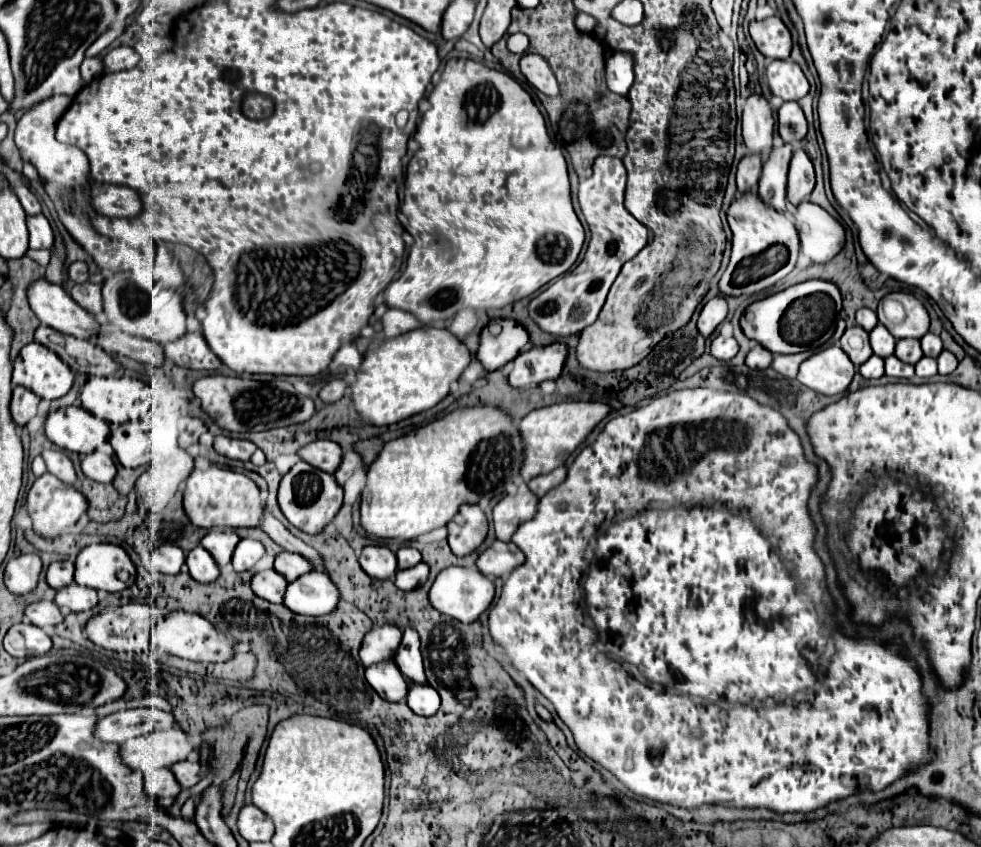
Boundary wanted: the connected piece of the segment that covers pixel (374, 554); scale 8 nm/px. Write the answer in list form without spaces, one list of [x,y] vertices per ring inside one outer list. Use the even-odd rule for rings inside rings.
[[[365,546],[359,564],[371,578],[393,578],[397,574],[397,558],[385,546]]]

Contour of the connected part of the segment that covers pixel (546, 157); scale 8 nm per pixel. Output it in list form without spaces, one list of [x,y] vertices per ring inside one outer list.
[[[451,58],[445,64],[441,82],[429,94],[429,104],[431,108],[423,114],[421,124],[413,136],[419,142],[419,150],[409,160],[407,180],[405,180],[405,200],[401,204],[401,214],[407,218],[407,232],[415,238],[415,244],[409,252],[407,268],[383,292],[389,308],[411,312],[423,324],[429,324],[435,320],[449,320],[463,308],[475,308],[475,310],[503,308],[507,304],[513,304],[521,298],[531,296],[553,278],[559,278],[561,274],[565,274],[575,264],[581,252],[581,246],[585,242],[585,230],[571,202],[571,184],[569,184],[569,172],[567,172],[567,162],[565,162],[562,148],[547,134],[545,118],[541,116],[539,108],[533,104],[531,96],[511,76],[507,76],[505,72],[487,68],[485,64],[469,58]]]

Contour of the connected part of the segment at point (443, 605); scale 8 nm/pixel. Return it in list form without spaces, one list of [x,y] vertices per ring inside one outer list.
[[[451,566],[441,570],[429,592],[429,600],[439,612],[451,618],[457,618],[459,622],[465,622],[465,624],[475,622],[489,608],[493,598],[495,598],[495,584],[479,570],[461,568],[461,566]]]

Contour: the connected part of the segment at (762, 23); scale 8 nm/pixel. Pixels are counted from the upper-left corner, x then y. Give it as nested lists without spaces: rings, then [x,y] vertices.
[[[779,16],[765,20],[753,20],[749,24],[749,34],[757,50],[773,60],[787,60],[791,54],[791,34]]]

